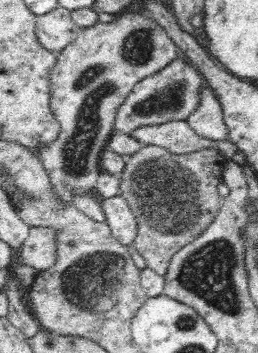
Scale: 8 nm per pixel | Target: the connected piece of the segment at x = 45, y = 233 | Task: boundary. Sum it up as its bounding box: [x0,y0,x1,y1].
[19,227,57,272]

